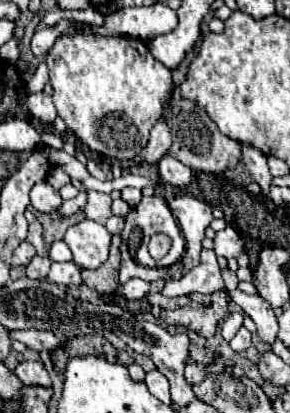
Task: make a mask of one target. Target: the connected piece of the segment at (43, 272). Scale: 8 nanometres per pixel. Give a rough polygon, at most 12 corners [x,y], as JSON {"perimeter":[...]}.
{"perimeter":[[35,256],[27,266],[29,278],[45,278],[49,274],[49,258]]}

